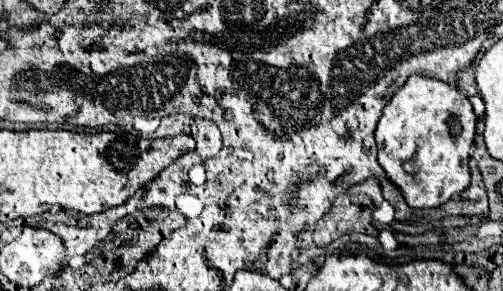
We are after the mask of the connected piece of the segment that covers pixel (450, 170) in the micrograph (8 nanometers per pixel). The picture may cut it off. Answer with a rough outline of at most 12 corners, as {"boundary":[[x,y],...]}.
{"boundary":[[409,76],[383,108],[377,158],[411,208],[469,186],[477,116]]}

